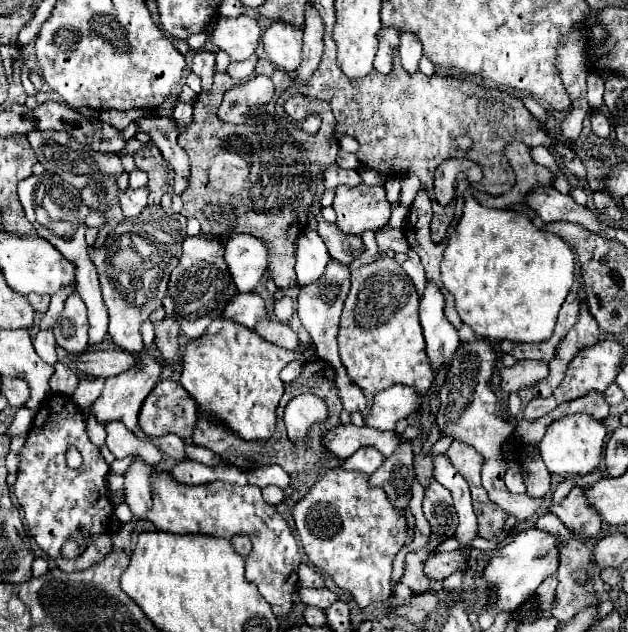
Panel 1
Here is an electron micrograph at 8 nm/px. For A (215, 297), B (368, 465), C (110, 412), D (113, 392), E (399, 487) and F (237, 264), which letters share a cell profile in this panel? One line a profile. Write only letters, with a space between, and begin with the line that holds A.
A
B
C D
E
F

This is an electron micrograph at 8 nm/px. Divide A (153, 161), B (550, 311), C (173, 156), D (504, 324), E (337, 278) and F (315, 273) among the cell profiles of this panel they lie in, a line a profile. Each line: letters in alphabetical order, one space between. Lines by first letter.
A
B D
C
E
F

